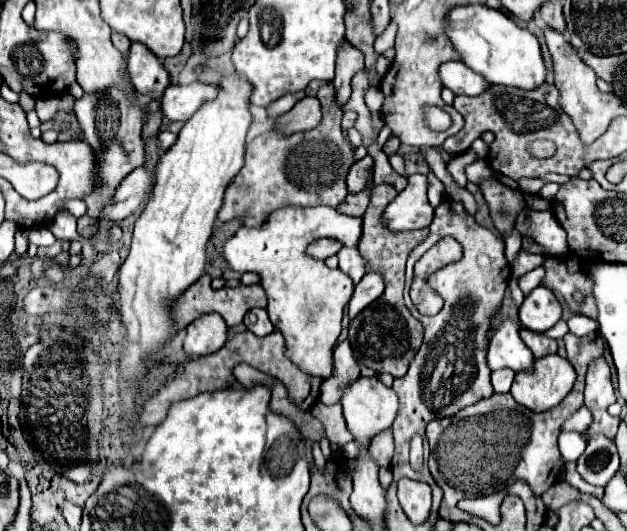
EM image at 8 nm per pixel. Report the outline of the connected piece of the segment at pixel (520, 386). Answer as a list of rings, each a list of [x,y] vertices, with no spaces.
[[[559,354],[543,356],[535,360],[535,370],[531,374],[517,374],[511,386],[513,398],[533,410],[545,412],[557,406],[573,388],[575,370],[569,360]]]

